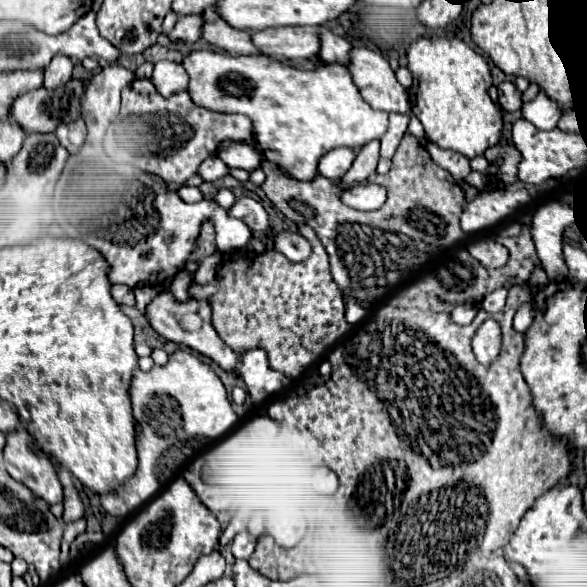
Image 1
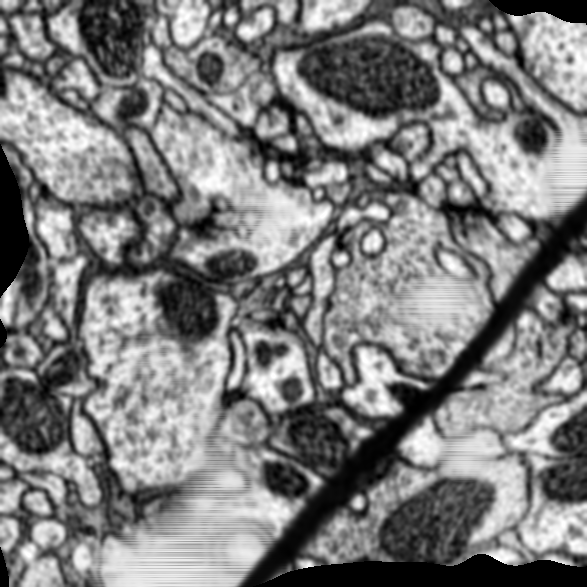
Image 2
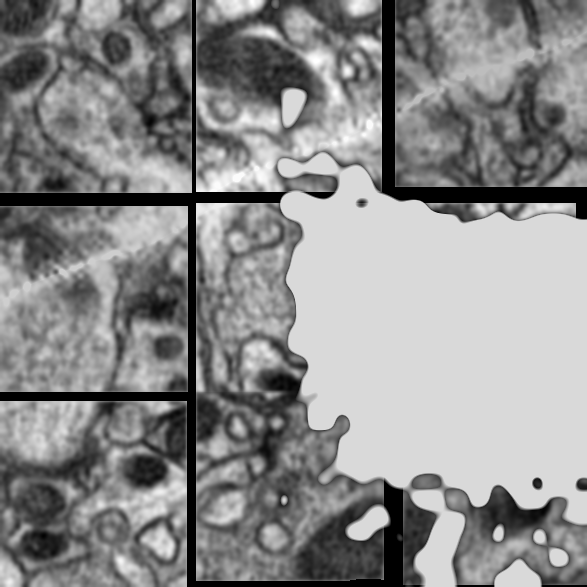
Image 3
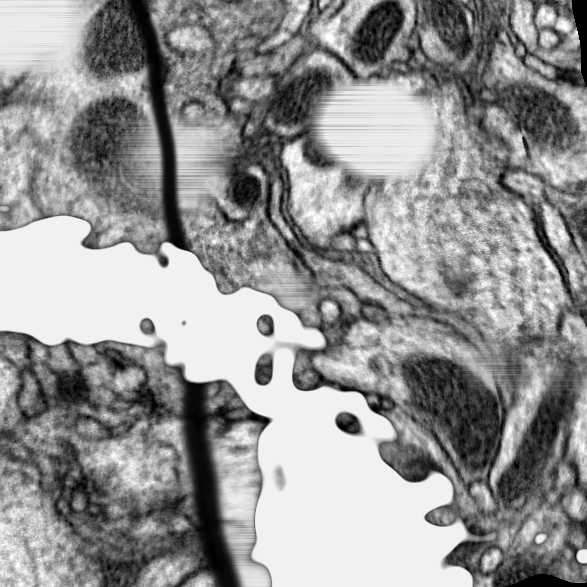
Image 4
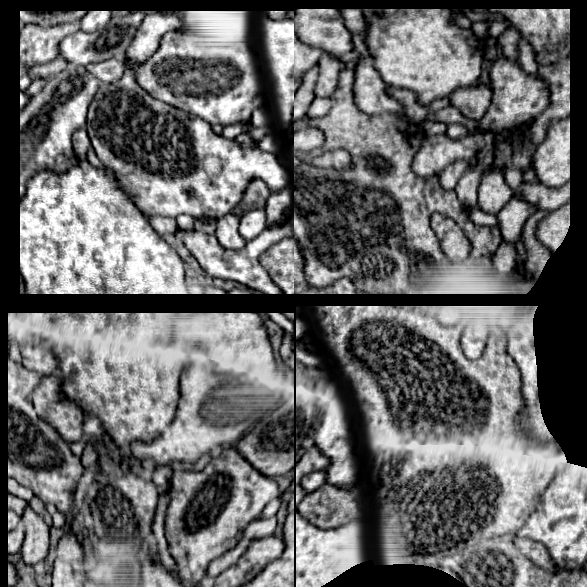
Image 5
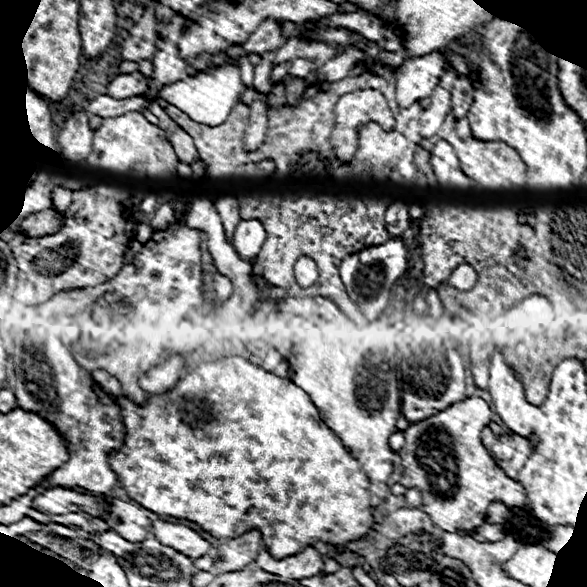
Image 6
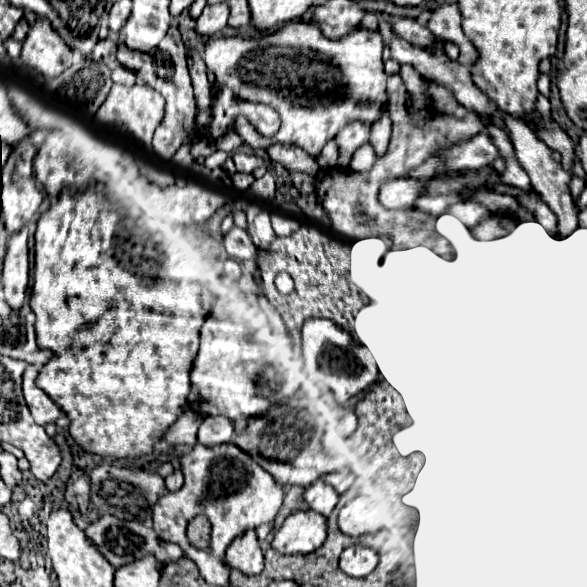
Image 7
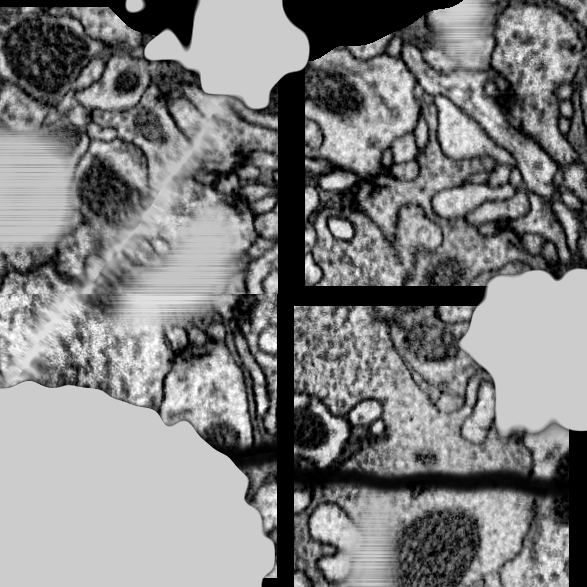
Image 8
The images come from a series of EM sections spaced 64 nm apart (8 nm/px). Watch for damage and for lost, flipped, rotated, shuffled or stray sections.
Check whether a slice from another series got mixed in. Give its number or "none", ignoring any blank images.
none

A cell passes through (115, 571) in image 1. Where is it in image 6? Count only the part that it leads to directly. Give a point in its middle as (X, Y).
(532, 563)

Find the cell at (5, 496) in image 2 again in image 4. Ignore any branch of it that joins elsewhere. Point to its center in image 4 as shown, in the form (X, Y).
(568, 51)

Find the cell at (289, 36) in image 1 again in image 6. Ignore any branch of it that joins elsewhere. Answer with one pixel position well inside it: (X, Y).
(75, 139)

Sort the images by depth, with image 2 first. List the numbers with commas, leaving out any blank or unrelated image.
2, 3, 7, 8, 6, 4, 5, 1

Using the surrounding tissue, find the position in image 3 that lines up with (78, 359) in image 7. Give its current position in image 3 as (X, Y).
(10, 353)

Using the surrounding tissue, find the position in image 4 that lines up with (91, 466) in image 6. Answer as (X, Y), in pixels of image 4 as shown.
(569, 337)

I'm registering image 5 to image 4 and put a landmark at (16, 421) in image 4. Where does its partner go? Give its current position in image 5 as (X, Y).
(541, 116)

